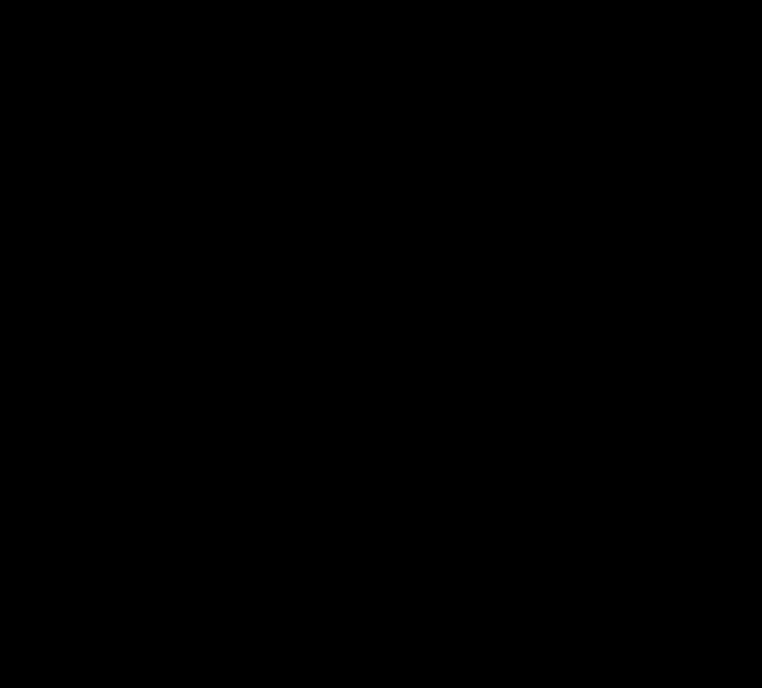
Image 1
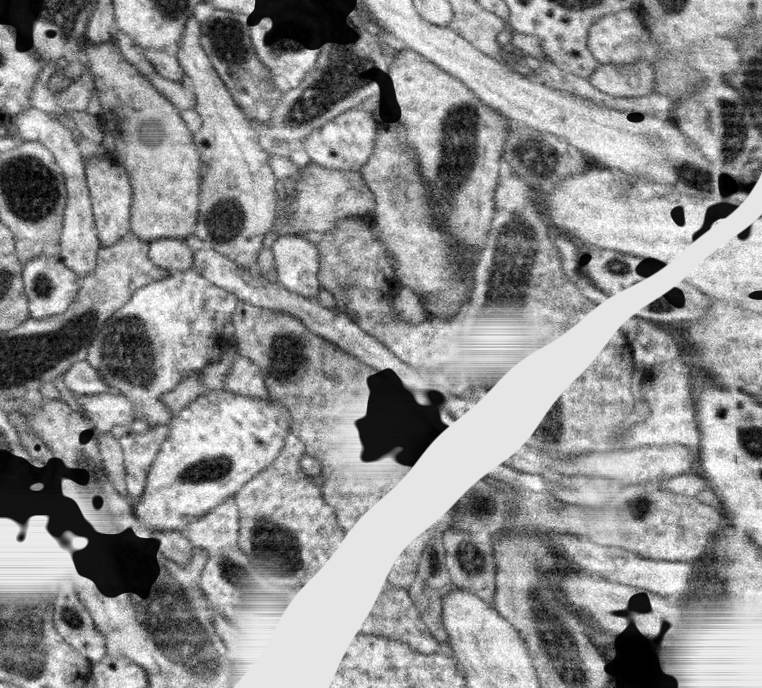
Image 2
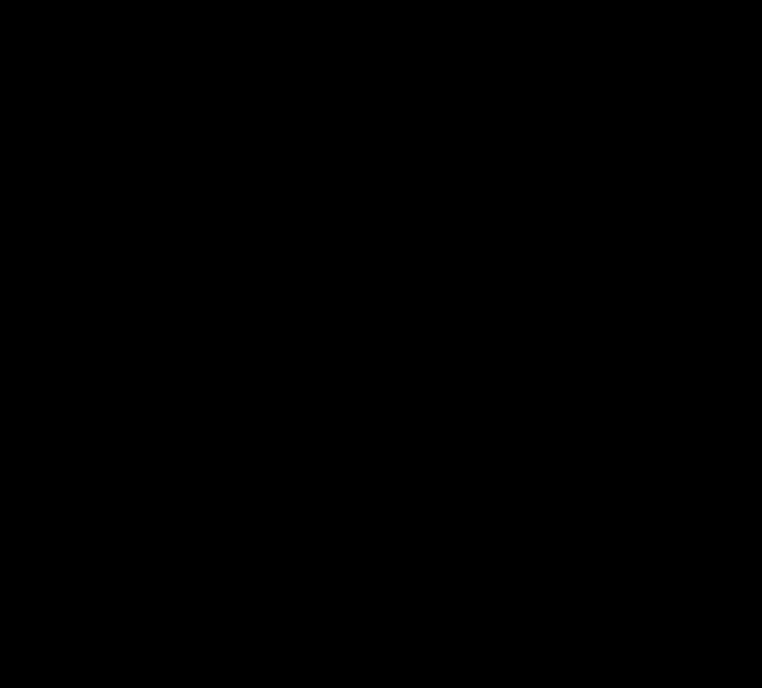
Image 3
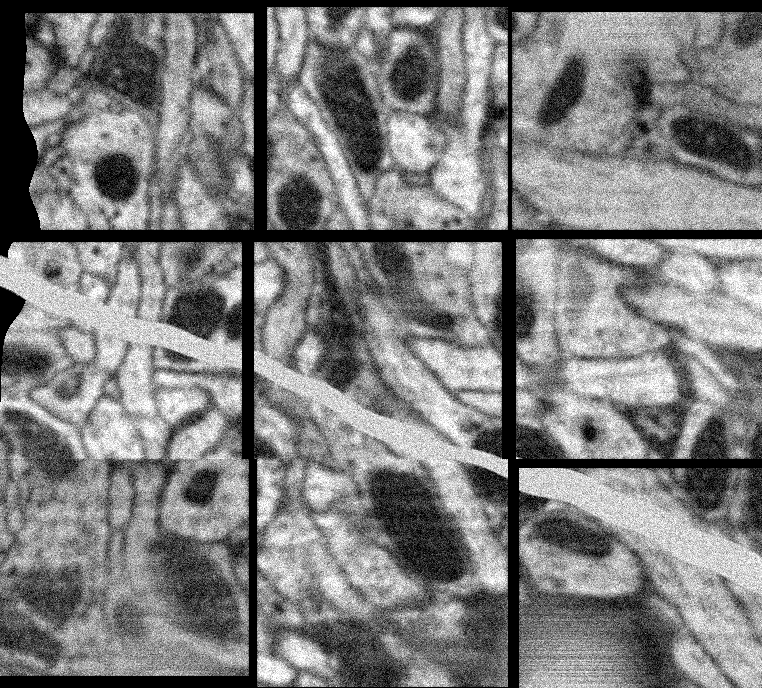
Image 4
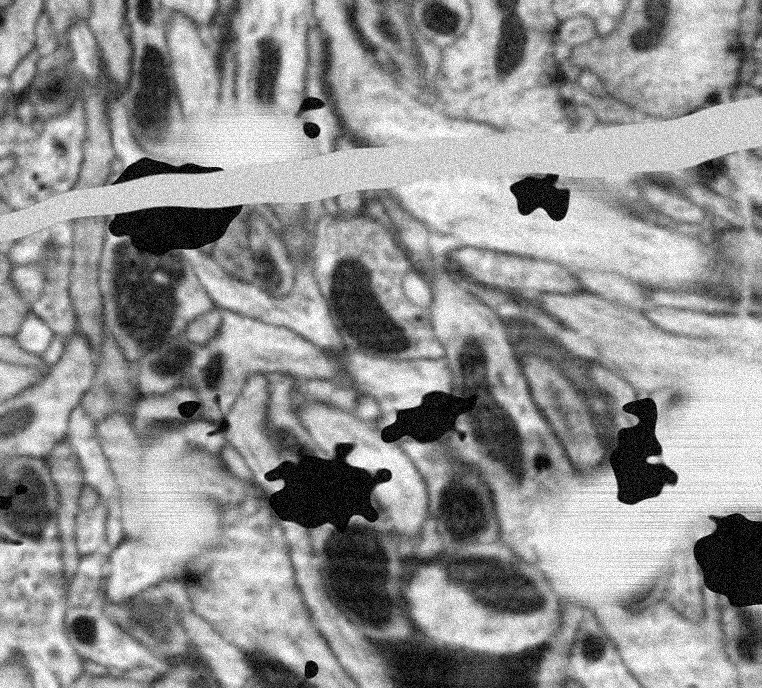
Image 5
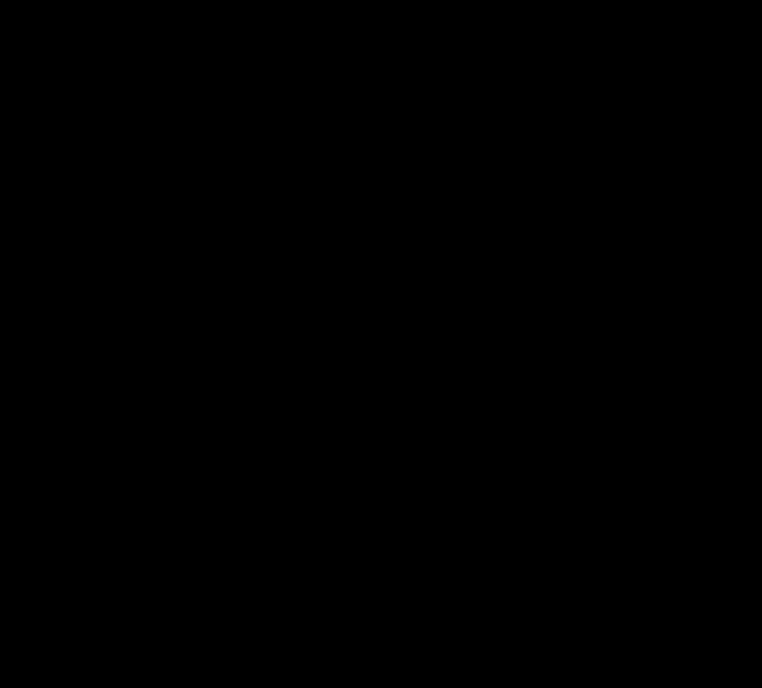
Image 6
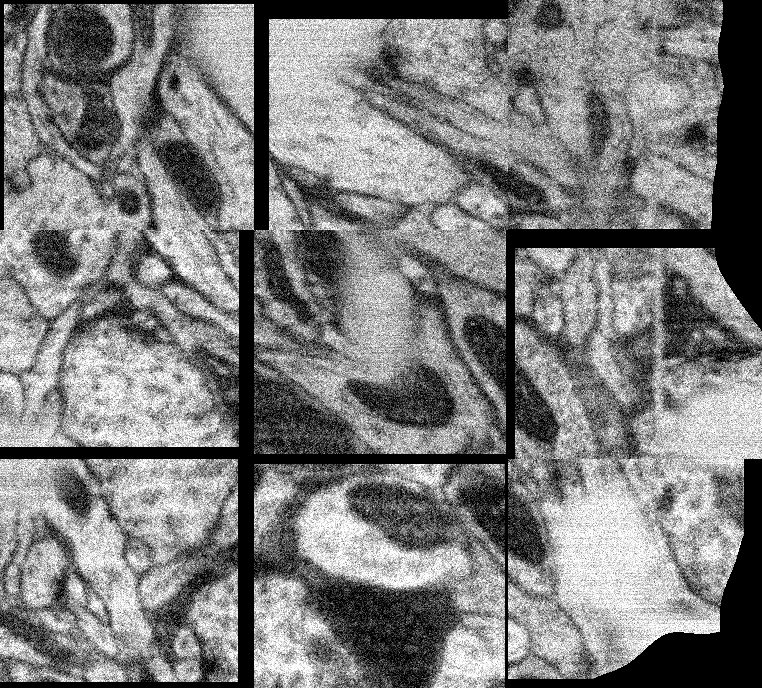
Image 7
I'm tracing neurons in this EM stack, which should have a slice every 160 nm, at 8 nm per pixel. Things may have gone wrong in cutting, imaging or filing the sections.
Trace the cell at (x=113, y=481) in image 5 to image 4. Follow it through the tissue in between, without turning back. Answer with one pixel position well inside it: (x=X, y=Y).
(x=109, y=430)

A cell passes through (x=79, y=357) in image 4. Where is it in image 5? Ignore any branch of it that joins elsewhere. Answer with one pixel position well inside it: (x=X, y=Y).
(x=5, y=349)

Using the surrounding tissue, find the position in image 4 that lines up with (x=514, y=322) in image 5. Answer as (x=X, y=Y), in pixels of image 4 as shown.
(x=570, y=296)

